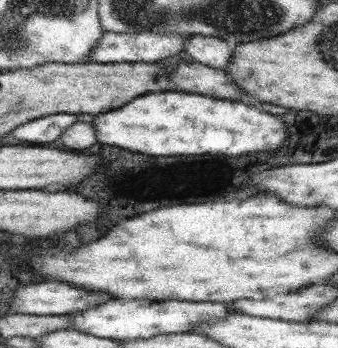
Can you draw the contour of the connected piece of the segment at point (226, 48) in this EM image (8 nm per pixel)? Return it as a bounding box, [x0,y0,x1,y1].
[184,35,234,69]

